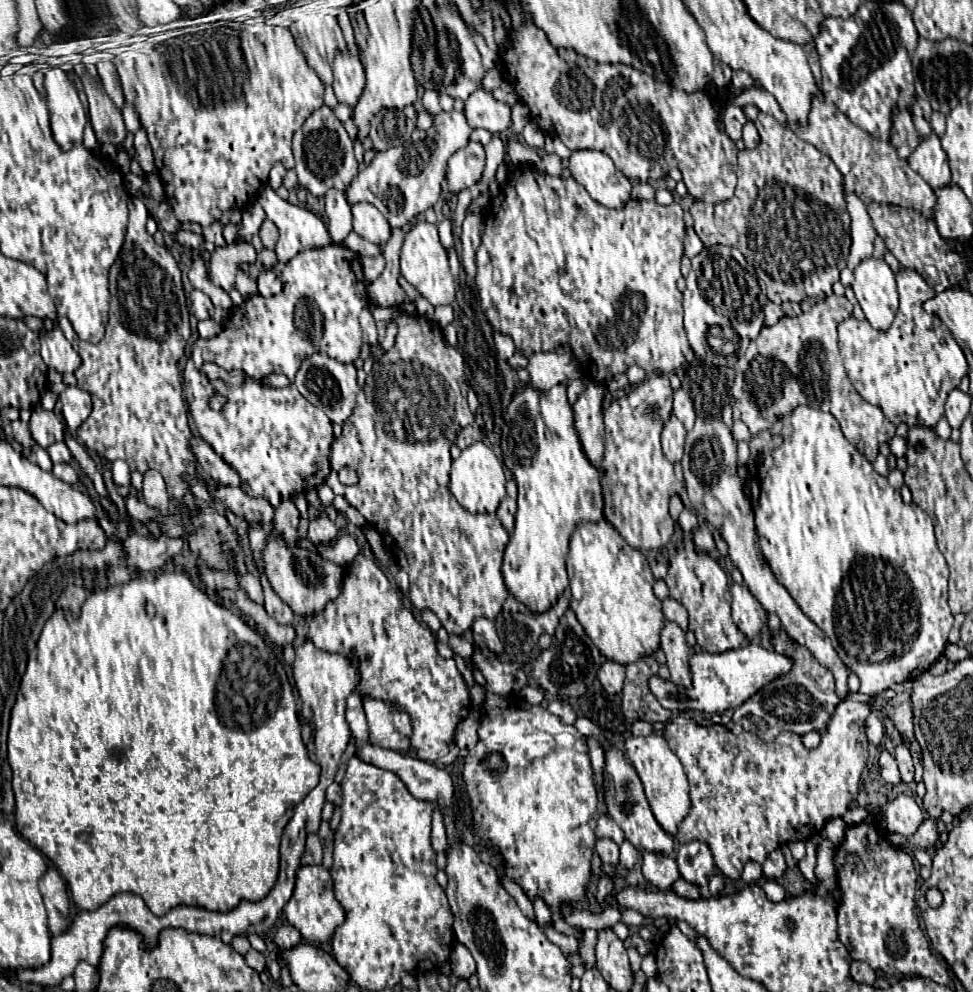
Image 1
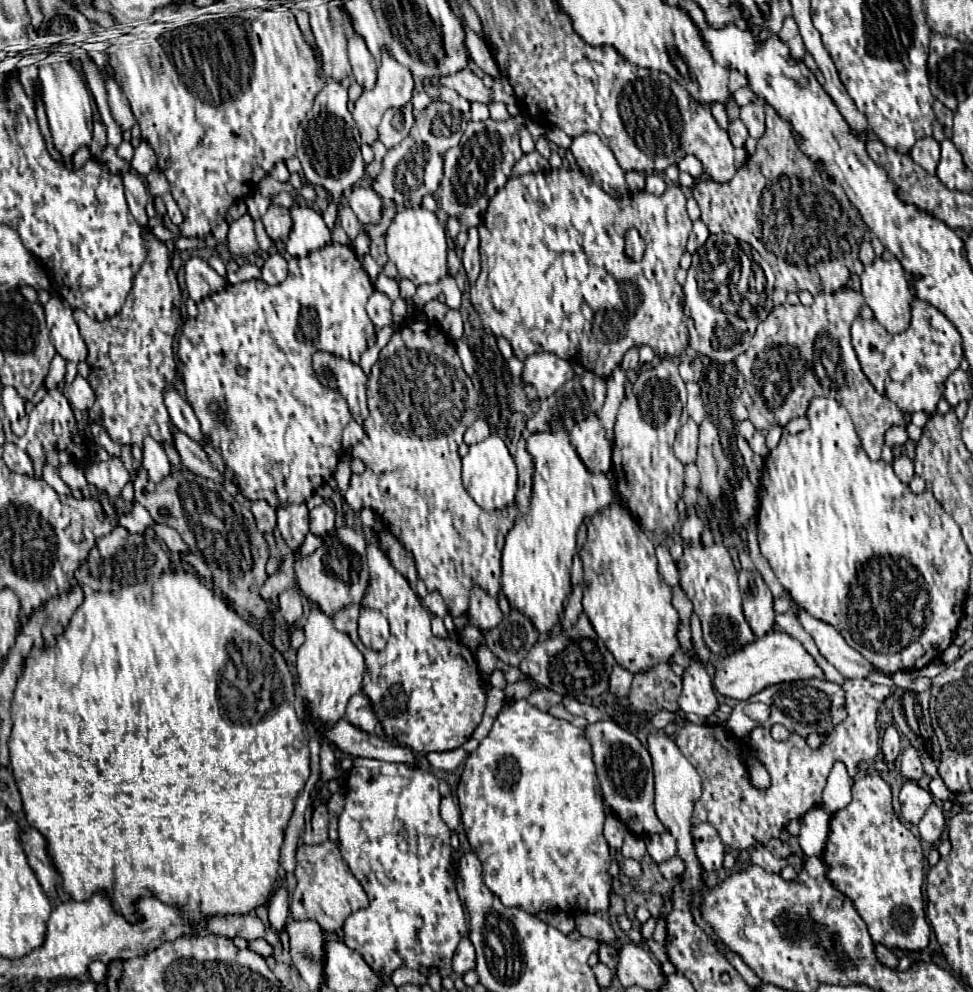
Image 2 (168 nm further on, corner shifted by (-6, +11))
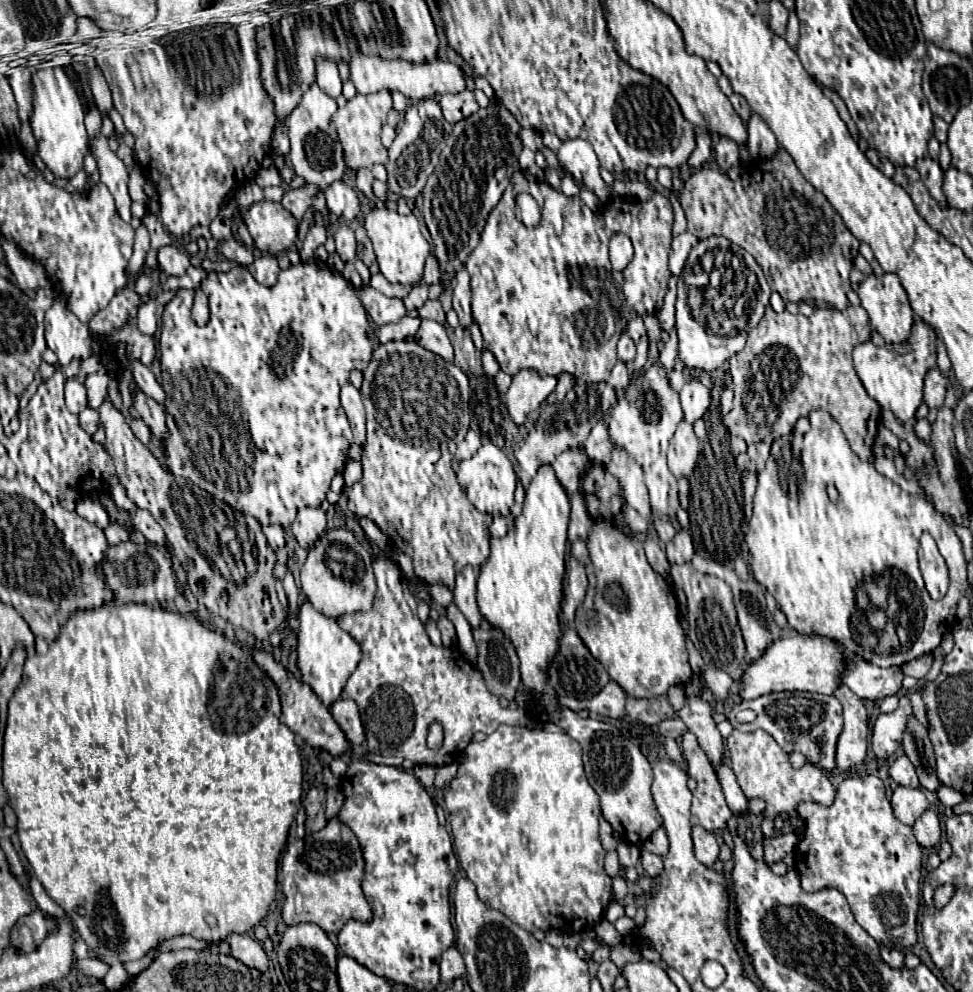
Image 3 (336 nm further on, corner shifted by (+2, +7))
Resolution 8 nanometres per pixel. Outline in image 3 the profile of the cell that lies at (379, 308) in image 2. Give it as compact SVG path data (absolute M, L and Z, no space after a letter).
M363 287L359 289L359 297L363 301L365 311L377 325L387 325L387 323L397 323L401 317L405 317L407 309L401 299L391 299L385 297L383 293L375 291L373 287Z

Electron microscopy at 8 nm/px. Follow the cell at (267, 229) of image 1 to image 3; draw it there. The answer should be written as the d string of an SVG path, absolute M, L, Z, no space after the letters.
M257 201L243 213L243 221L255 247L269 255L277 255L297 241L297 221L281 203Z

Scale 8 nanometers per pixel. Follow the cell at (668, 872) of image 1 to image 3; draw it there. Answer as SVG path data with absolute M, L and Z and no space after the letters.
M659 827L647 841L645 841L645 849L655 853L655 855L667 855L669 851L669 841L667 841L667 835L665 835L665 829Z

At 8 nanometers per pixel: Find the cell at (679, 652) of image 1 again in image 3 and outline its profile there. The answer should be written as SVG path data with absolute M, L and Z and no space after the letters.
M689 697L685 707L677 713L689 727L689 731L697 737L699 747L711 761L711 765L717 769L725 755L723 737L711 717L711 705L699 697Z

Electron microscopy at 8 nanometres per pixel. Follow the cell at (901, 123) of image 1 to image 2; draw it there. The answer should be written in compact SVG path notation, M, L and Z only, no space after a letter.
M921 137L911 149L911 157L927 169L927 173L935 173L935 165L939 163L939 143L933 137Z

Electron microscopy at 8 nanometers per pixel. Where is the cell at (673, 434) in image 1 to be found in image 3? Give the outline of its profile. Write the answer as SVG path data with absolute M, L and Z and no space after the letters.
M681 421L667 451L671 473L677 479L689 477L695 469L697 457L699 457L699 439L693 433L693 425L687 421Z

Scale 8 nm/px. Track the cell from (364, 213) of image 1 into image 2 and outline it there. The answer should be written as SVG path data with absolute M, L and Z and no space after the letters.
M355 185L349 195L349 205L361 225L377 225L383 215L383 201L371 187Z

